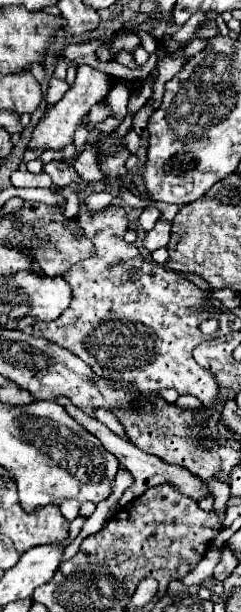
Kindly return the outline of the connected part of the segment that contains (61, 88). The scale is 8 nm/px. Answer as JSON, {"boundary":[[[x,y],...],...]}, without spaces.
{"boundary":[[[51,77],[49,89],[47,89],[47,97],[45,97],[47,107],[51,107],[51,103],[57,103],[57,101],[65,95],[67,89],[69,89],[69,85],[67,85],[65,81],[61,81],[61,79],[57,79],[57,77]]]}

